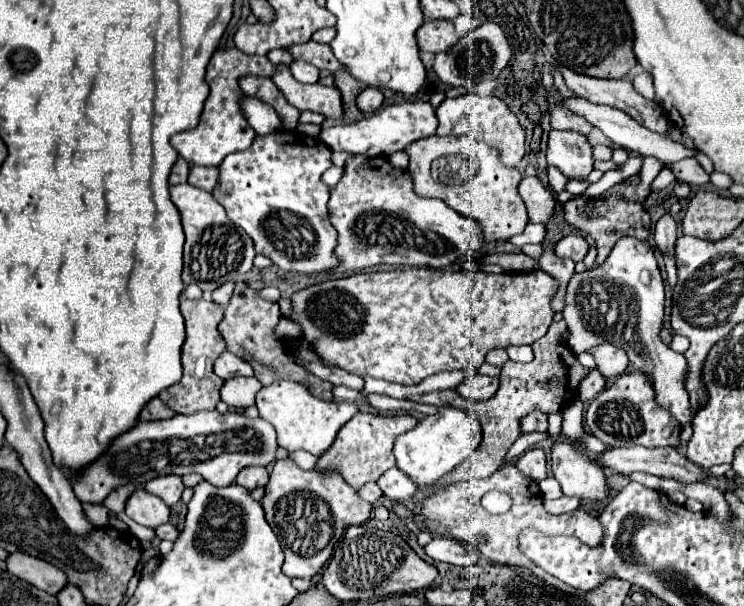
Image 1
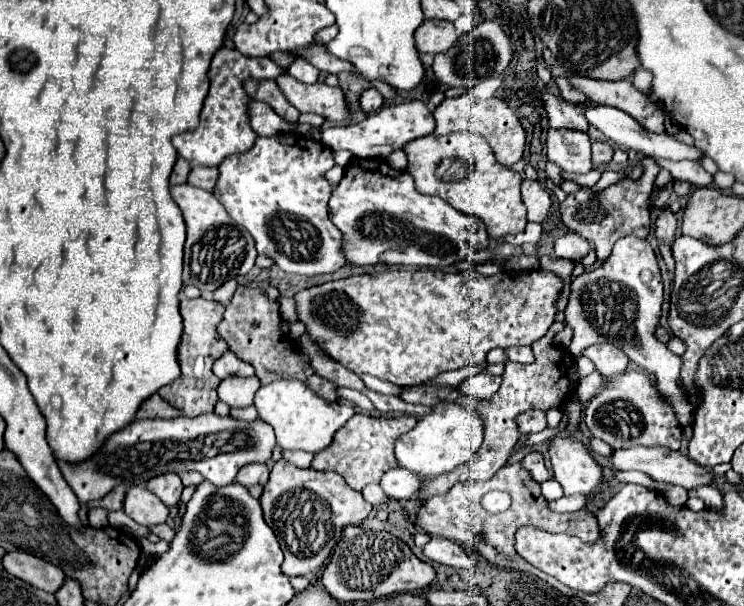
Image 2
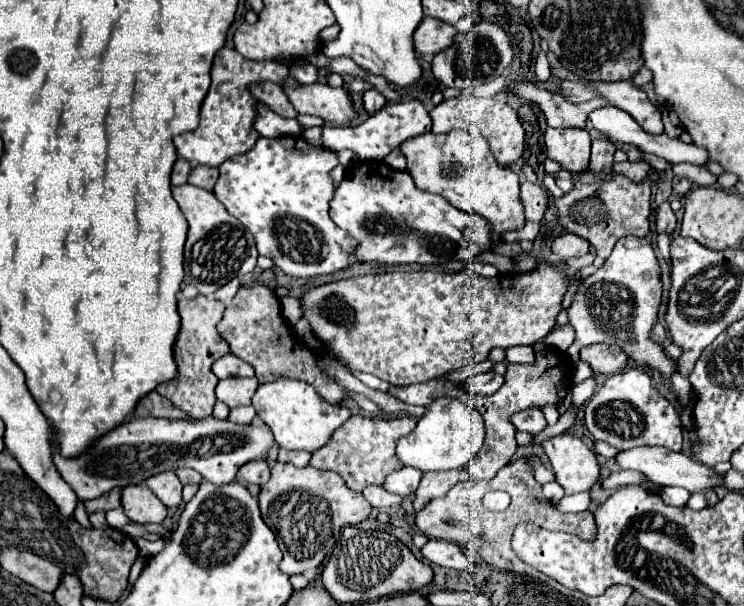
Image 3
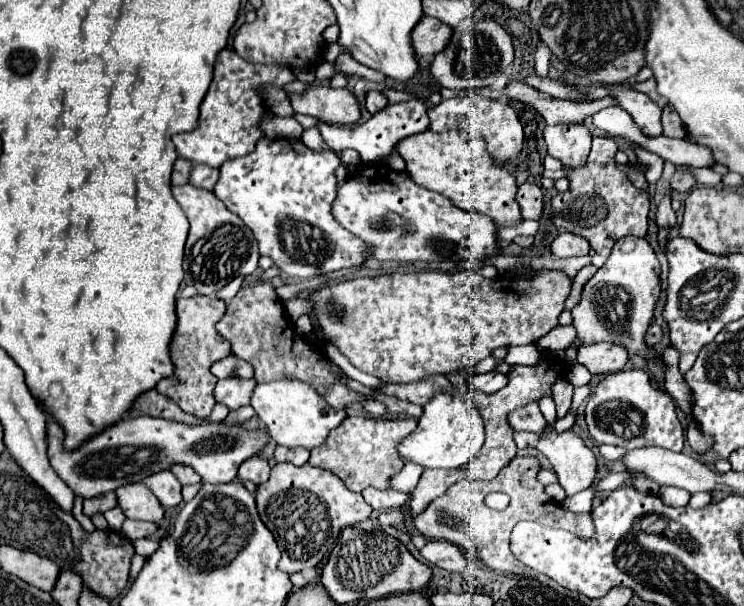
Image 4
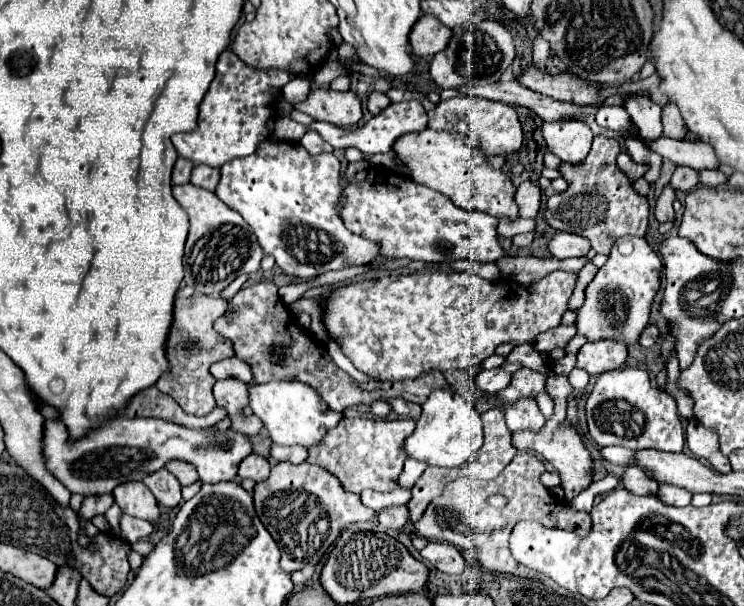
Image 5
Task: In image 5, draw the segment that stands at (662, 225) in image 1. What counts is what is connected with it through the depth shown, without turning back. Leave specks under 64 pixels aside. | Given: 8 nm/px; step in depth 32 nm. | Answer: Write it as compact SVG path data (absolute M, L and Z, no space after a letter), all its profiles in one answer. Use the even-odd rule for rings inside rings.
M668 184L662 194L656 200L656 208L654 208L654 216L658 222L674 222L674 210L672 204L676 200L676 190Z

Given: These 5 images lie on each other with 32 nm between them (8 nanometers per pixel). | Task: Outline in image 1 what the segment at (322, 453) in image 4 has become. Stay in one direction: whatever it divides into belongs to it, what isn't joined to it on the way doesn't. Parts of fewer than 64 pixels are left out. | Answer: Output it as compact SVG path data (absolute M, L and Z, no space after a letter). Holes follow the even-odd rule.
M358 412L344 428L340 428L332 448L324 452L324 456L318 458L318 470L338 470L338 474L354 488L358 490L366 482L376 482L388 468L396 466L394 456L392 456L392 446L396 436L412 430L418 424L418 420L410 414L402 416L376 416L368 412Z

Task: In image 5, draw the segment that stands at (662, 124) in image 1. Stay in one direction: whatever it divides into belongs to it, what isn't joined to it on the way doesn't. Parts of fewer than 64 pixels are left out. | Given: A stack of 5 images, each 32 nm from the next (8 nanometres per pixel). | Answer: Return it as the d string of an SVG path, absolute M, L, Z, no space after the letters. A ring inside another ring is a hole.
M632 96L624 104L626 112L630 114L632 122L640 130L640 138L644 144L650 144L652 140L662 136L662 122L660 122L660 106L654 104L646 96Z

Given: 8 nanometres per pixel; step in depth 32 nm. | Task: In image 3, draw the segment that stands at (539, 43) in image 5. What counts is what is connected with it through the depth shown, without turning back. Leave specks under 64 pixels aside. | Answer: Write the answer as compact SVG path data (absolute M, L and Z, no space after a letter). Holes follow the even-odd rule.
M540 50L536 56L536 76L540 80L548 80L550 78L550 64L546 58L546 50Z

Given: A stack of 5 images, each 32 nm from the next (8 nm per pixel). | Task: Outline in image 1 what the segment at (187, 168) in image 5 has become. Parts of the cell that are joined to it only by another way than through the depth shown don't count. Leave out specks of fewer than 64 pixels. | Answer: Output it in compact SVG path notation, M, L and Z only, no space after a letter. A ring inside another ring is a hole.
M178 158L170 172L170 184L184 184L188 178L188 172L190 172L190 164L184 158Z

